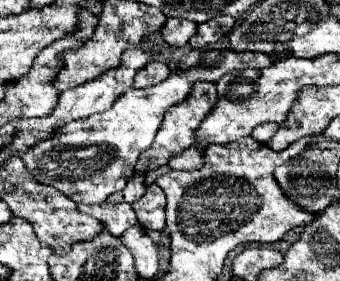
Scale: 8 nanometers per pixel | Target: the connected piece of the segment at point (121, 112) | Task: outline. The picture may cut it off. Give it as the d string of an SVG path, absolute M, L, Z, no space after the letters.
M224 49L224 57L220 59L218 67L192 67L184 73L170 75L160 85L146 89L128 89L114 101L108 111L70 121L64 127L56 129L52 137L36 141L36 145L22 155L22 161L36 181L56 187L68 199L88 205L104 203L112 193L118 193L126 187L128 179L134 175L138 155L148 149L148 145L152 145L164 113L172 105L182 101L196 81L216 83L224 73L230 73L234 69L268 67L270 63L272 59L262 53L228 53L228 49Z

